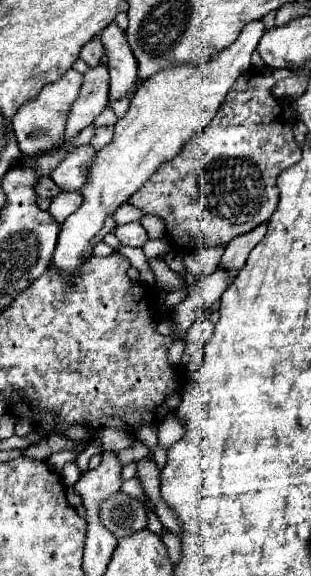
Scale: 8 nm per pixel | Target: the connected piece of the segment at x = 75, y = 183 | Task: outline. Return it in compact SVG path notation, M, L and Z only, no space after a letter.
M90 145L78 147L72 151L52 173L52 181L62 189L62 191L80 191L88 179L88 171L94 163L94 149Z

